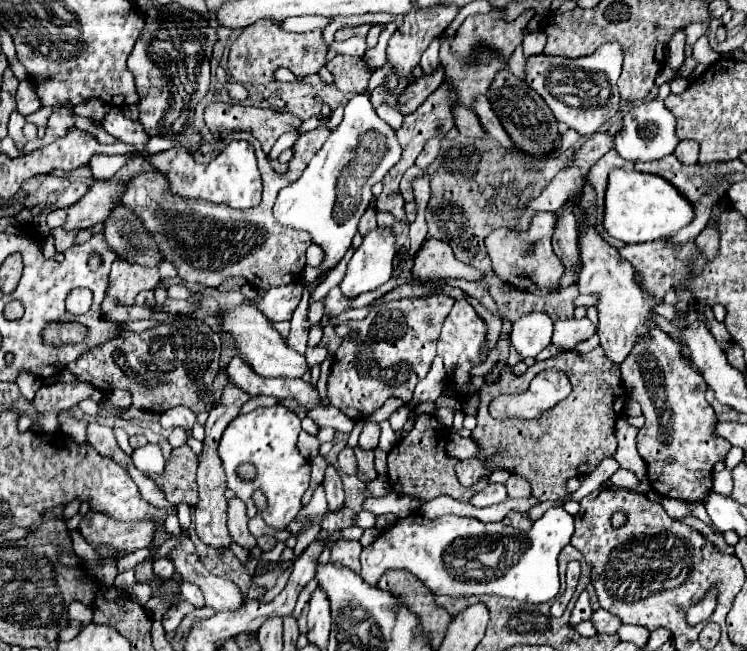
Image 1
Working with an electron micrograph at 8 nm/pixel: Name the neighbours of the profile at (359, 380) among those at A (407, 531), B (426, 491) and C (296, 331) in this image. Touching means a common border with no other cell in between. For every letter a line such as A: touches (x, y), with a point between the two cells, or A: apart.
A: apart
B: apart
C: apart

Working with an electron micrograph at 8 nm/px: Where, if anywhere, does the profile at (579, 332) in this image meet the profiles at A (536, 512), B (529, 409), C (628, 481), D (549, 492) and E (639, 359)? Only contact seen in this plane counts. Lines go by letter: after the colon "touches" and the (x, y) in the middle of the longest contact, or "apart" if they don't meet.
A: apart
B: apart
C: apart
D: touches (567, 350)
E: apart

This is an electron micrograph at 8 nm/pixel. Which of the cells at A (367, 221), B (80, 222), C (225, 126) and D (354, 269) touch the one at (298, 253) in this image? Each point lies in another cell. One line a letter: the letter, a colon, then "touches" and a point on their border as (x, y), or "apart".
A: apart
B: touches (123, 191)
C: touches (235, 131)
D: apart

